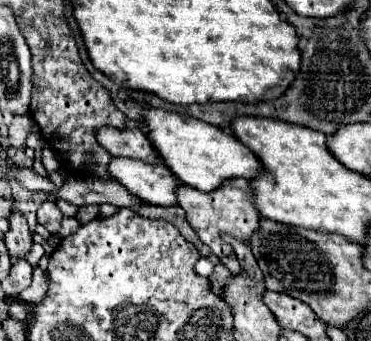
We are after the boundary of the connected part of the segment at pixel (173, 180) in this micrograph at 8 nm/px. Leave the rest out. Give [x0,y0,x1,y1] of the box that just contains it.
[106,157,180,206]

